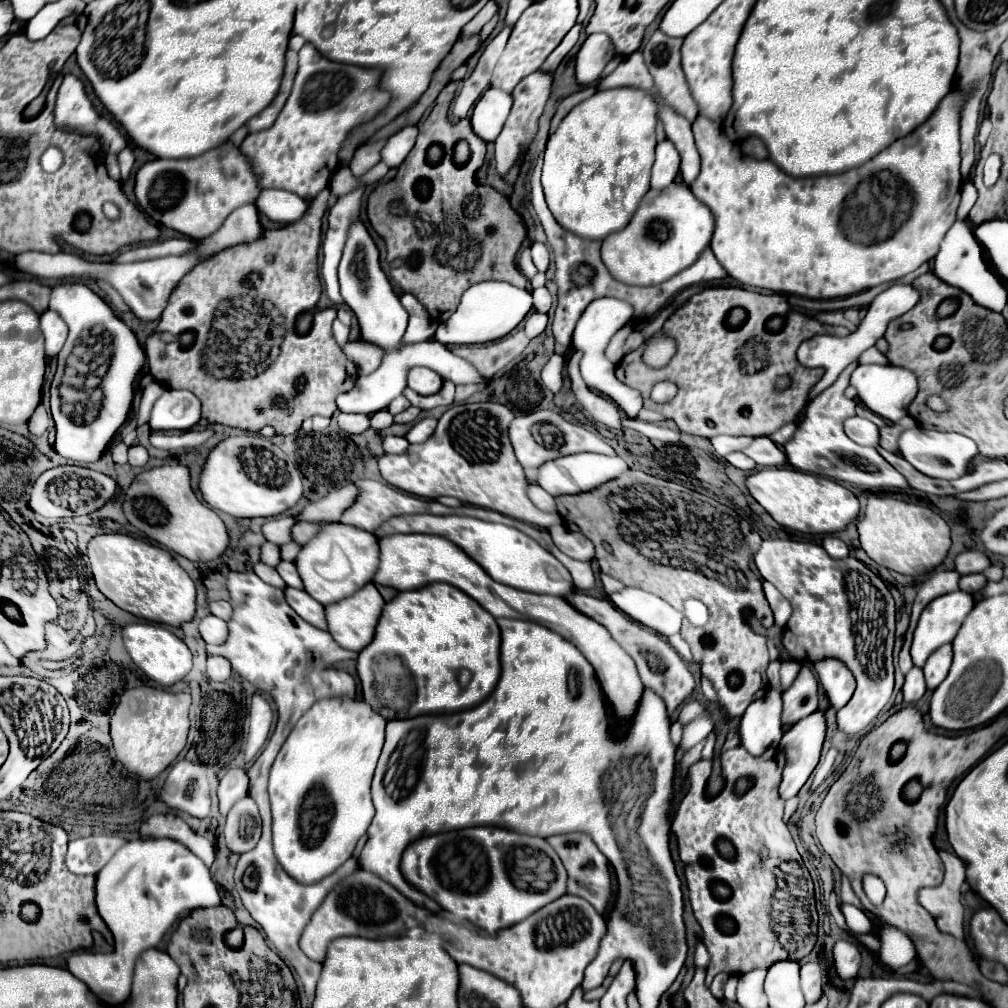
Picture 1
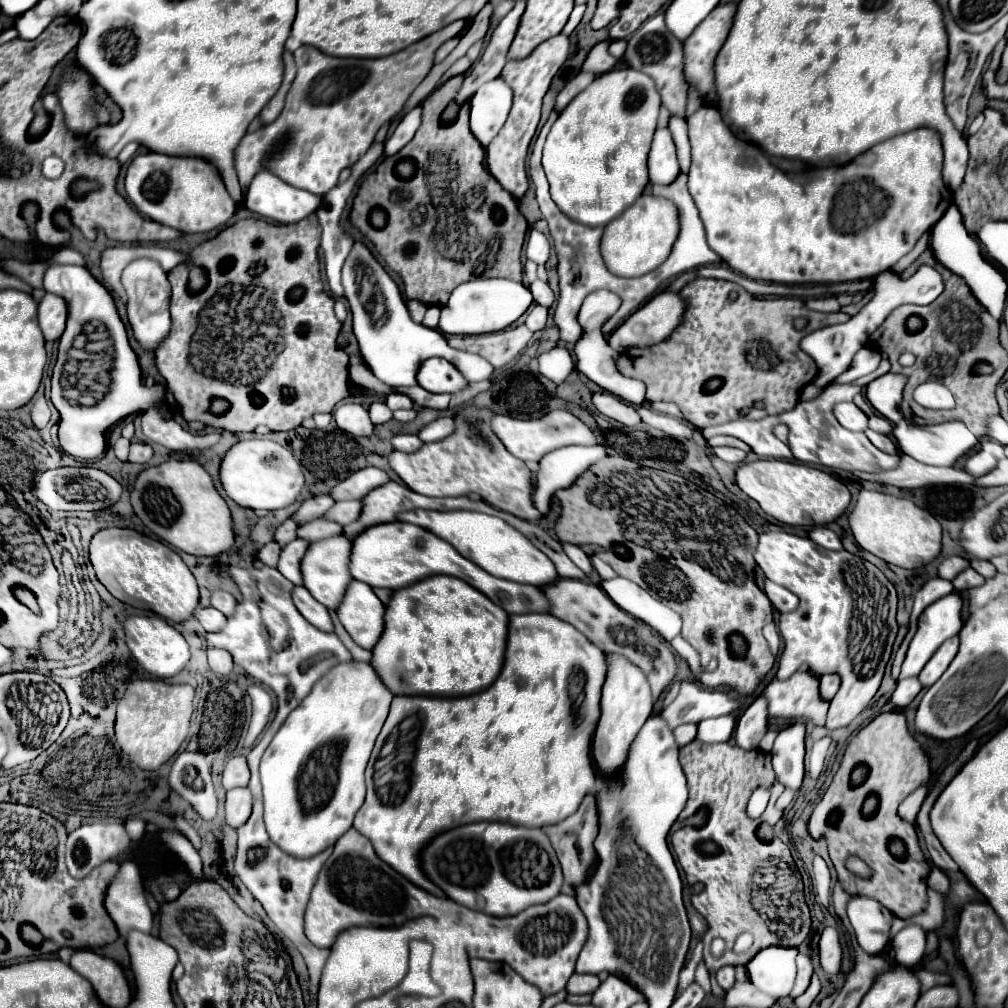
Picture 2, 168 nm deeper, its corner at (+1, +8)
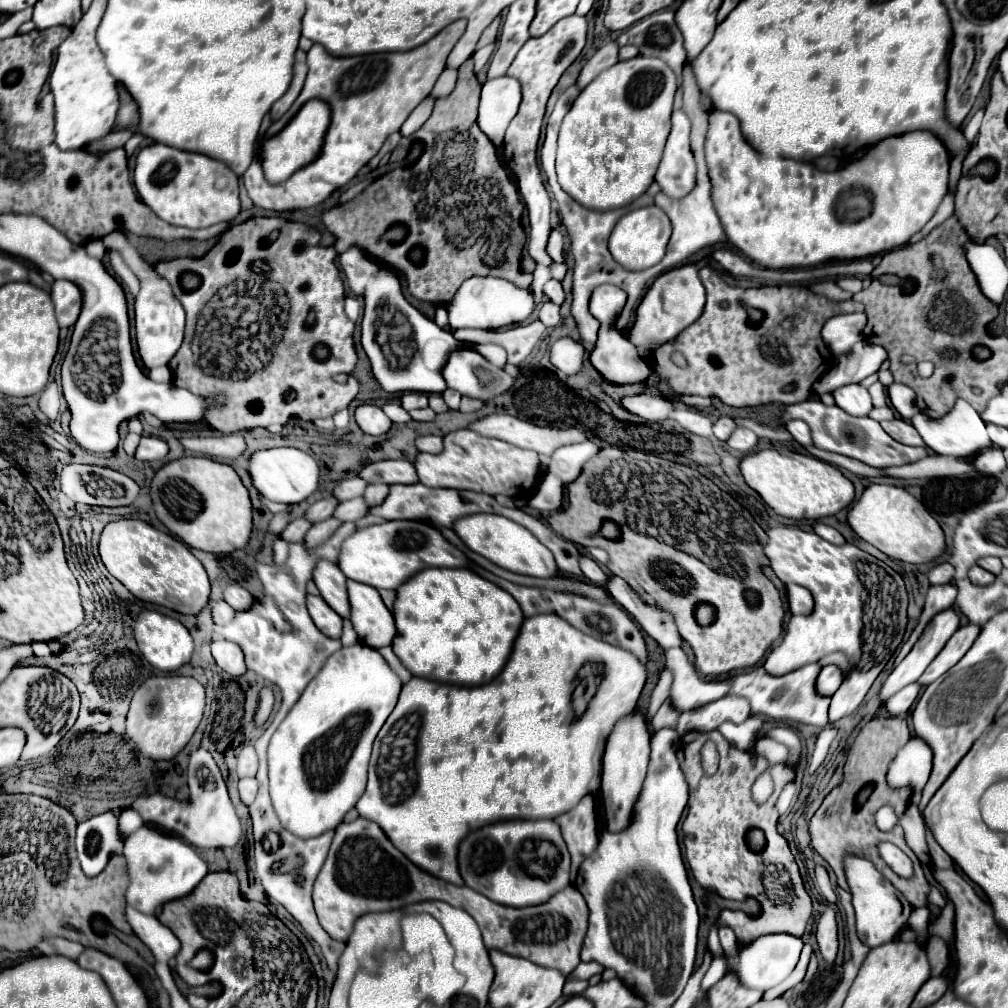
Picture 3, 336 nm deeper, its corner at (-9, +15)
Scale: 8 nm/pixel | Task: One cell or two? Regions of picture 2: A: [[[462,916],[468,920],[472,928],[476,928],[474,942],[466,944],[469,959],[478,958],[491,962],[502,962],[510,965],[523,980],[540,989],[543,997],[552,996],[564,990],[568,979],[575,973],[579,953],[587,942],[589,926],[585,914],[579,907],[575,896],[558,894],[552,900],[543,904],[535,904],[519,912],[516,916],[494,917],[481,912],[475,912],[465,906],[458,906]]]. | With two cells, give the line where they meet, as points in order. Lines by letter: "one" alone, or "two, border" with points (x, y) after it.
A: one

